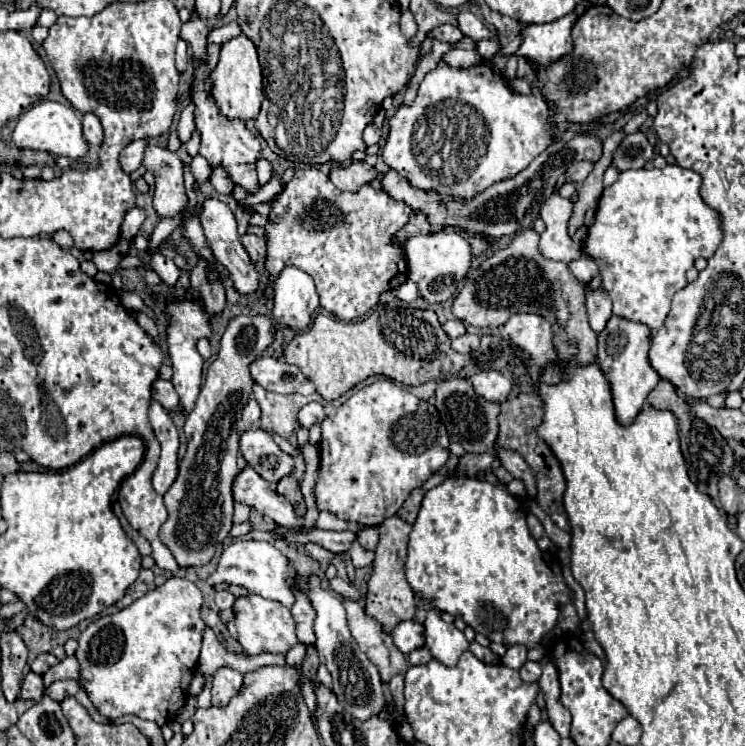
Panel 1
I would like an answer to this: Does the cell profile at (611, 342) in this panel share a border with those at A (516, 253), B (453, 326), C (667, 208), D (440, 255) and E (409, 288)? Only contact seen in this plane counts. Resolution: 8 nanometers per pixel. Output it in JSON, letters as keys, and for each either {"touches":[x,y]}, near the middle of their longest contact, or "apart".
{"A":{"touches":[597,345]},"B":"apart","C":{"touches":[634,321]},"D":"apart","E":"apart"}

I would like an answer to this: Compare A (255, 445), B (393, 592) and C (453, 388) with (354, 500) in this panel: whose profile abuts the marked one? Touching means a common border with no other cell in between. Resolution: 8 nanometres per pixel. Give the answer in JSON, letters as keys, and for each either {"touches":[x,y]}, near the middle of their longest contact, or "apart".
{"A":"apart","B":{"touches":[389,517]},"C":{"touches":[442,421]}}

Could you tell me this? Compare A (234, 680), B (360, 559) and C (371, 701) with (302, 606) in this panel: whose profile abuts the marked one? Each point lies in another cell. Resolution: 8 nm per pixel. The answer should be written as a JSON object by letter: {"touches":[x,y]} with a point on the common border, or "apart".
{"A":"apart","B":"apart","C":{"touches":[313,612]}}

